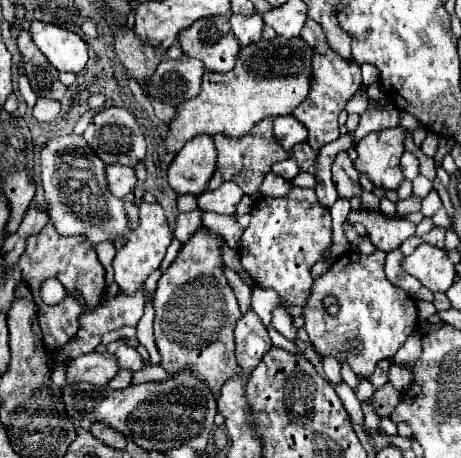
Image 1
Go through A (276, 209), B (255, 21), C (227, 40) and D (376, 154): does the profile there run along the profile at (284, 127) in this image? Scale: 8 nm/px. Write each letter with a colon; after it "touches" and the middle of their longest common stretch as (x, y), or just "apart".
A: apart
B: apart
C: apart
D: apart

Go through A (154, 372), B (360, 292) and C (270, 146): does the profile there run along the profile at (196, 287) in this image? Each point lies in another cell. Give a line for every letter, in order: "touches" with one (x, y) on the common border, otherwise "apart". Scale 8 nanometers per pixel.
A: touches (164, 369)
B: apart
C: apart

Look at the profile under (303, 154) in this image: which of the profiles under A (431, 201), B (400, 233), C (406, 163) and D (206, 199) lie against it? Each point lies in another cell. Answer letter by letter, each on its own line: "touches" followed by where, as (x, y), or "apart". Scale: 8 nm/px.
A: apart
B: apart
C: apart
D: apart

